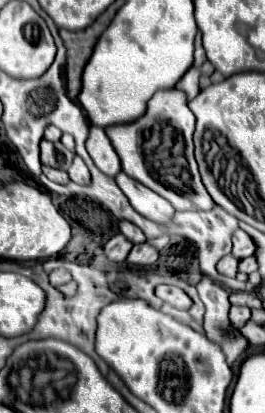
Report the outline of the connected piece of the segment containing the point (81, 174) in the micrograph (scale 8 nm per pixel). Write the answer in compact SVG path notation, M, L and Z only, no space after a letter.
M75 156L75 160L73 160L73 164L69 168L69 176L77 184L89 184L89 170L79 156Z

